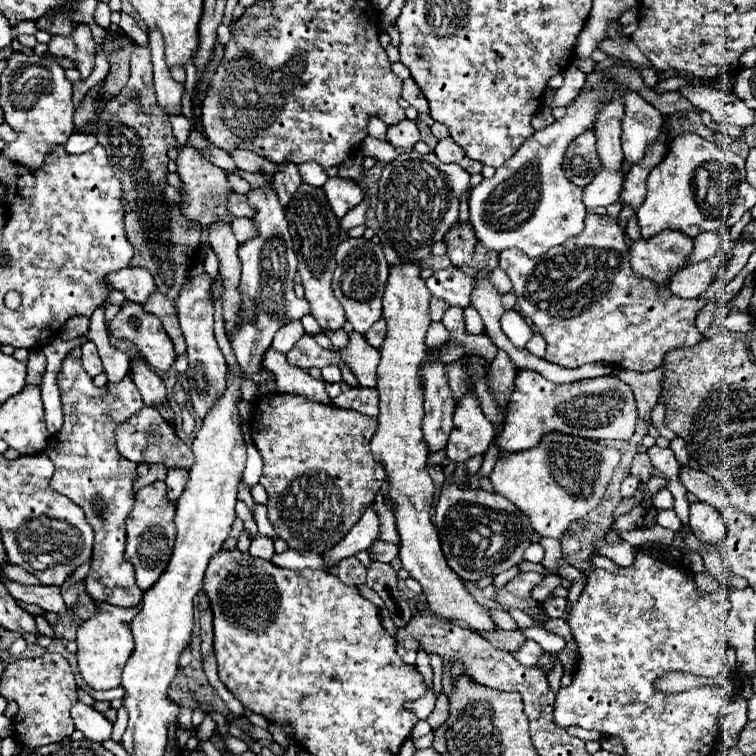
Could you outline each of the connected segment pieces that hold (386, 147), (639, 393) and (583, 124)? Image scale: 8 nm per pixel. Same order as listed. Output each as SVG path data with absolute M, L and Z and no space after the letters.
M367 136L367 140L363 140L363 144L359 146L359 152L365 154L365 156L375 158L381 164L389 164L397 158L397 150L389 142L381 142L373 136Z
M619 368L619 374L615 374L617 378L621 378L623 382L627 382L633 392L635 392L635 400L637 400L637 416L641 420L645 420L647 424L655 426L651 420L651 412L657 404L659 398L659 390L661 390L661 380L663 380L663 372L657 368L653 372L647 374L639 374L639 372L629 372Z
M603 80L589 90L581 90L567 106L563 118L527 138L491 178L483 178L481 184L471 190L469 222L483 246L497 252L519 248L527 256L539 258L549 248L563 244L585 228L587 208L581 202L583 192L563 174L563 150L573 138L595 126L599 104L611 100L613 88L613 80Z

